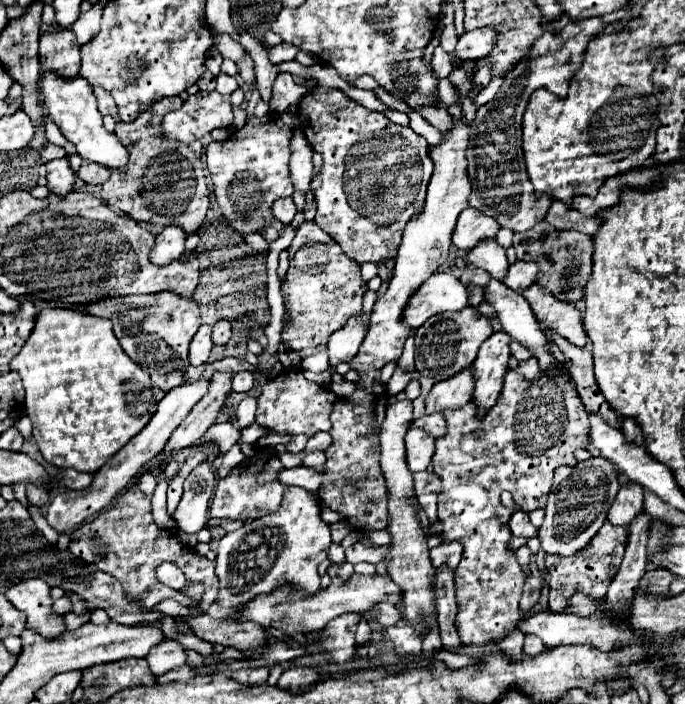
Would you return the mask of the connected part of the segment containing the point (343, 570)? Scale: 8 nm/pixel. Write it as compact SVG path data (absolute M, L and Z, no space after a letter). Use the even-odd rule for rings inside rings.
M344 562L342 566L336 566L336 564L332 564L330 568L328 568L328 574L330 576L340 576L340 578L350 578L352 574L354 574L354 570L352 570L352 564L348 564L348 562Z

